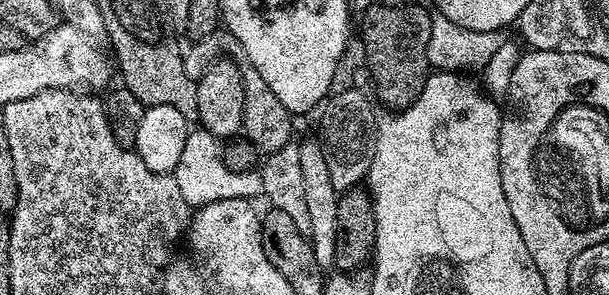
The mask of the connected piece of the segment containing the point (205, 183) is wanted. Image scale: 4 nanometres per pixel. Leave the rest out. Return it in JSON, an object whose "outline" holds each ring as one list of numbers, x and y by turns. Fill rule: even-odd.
{"outline":[[202,129,188,130,185,149,181,149,181,161,177,161,174,177,181,197,185,197,188,208,198,209,213,201,222,199,246,199,263,191,263,176,258,170,233,173,225,167,223,146,216,136]]}

